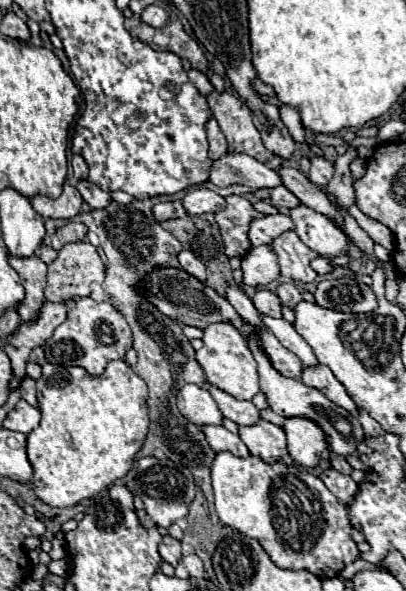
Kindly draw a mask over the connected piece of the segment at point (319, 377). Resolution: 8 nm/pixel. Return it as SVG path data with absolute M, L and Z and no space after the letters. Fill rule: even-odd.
M314 366L314 368L304 368L302 372L302 380L308 384L308 386L314 386L318 388L326 398L330 398L334 404L342 406L344 410L348 410L350 414L358 416L358 406L354 404L354 400L348 396L346 388L334 378L332 370L328 366Z

